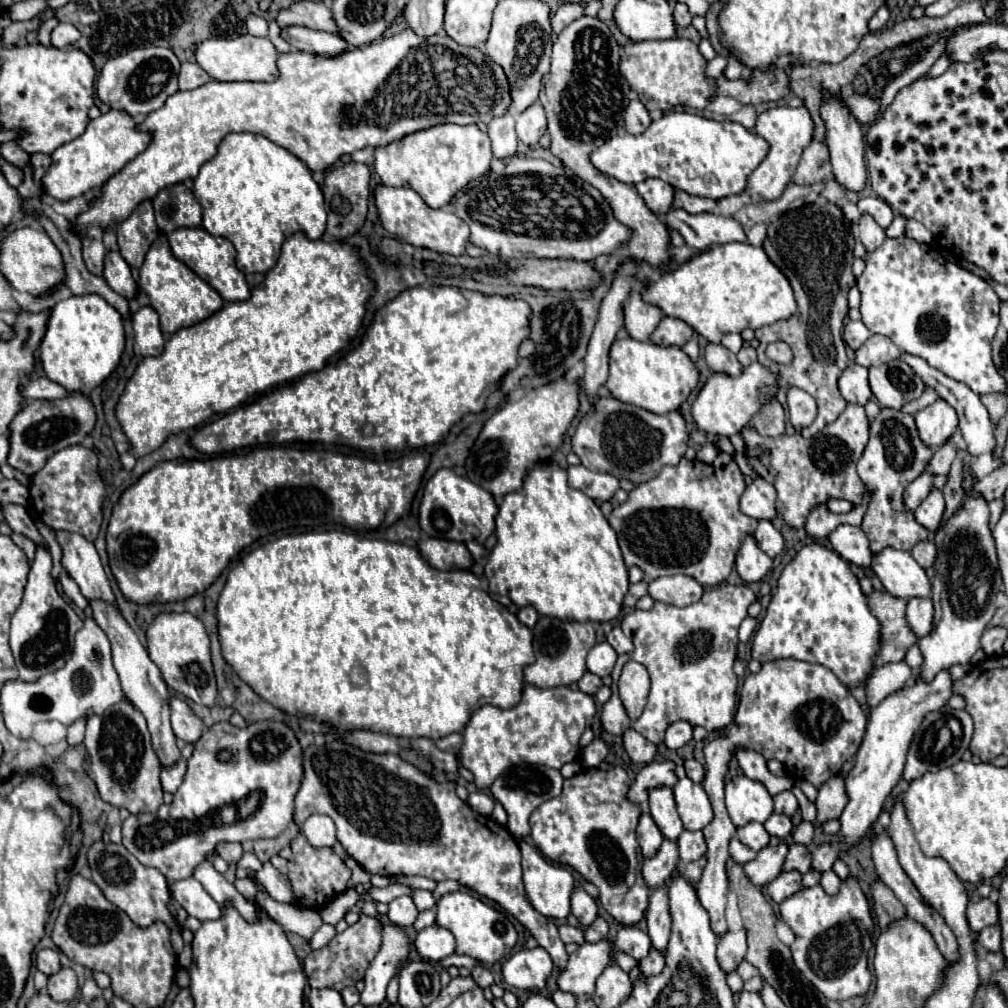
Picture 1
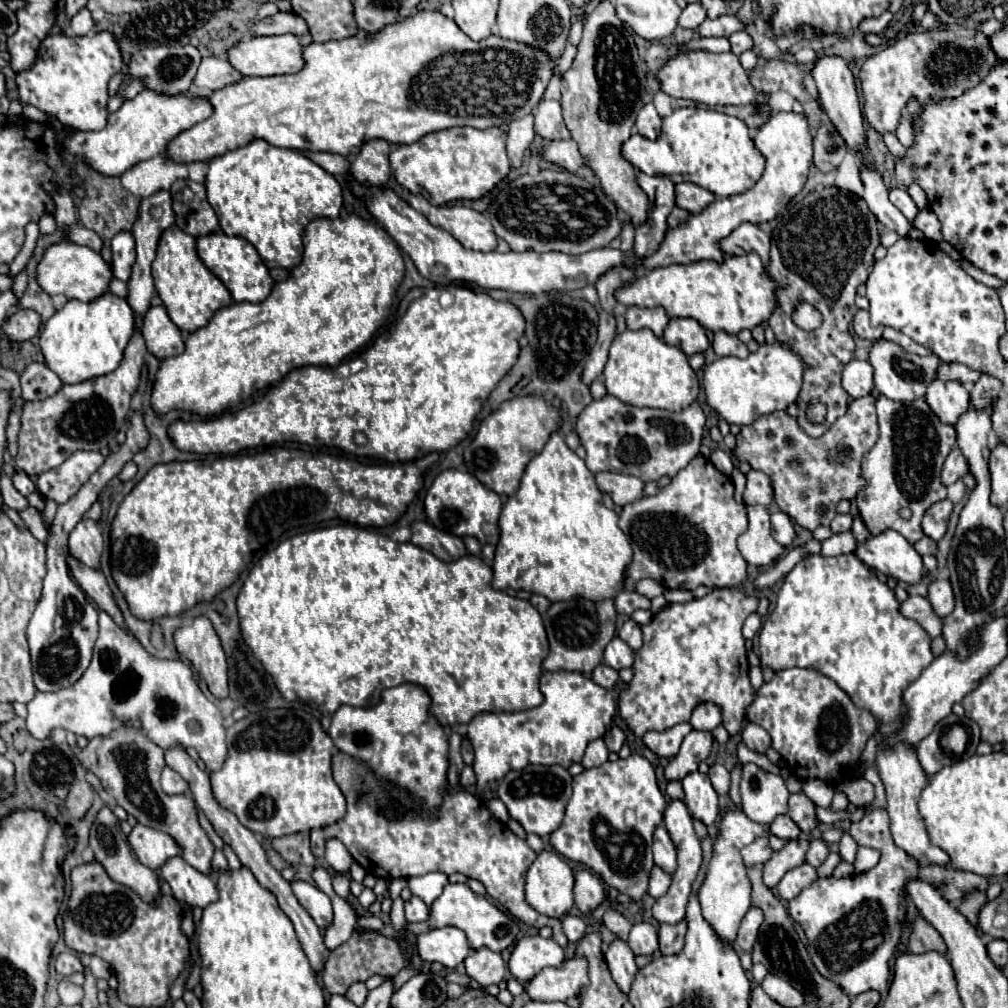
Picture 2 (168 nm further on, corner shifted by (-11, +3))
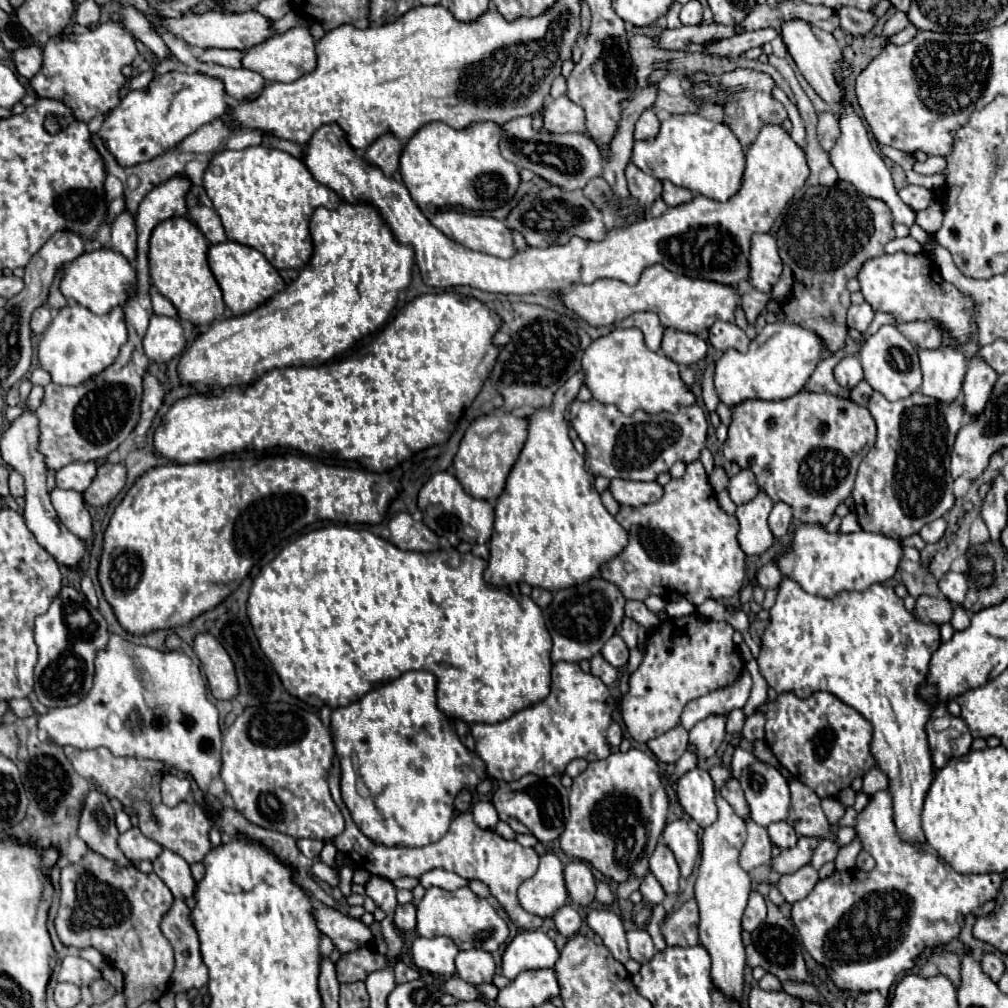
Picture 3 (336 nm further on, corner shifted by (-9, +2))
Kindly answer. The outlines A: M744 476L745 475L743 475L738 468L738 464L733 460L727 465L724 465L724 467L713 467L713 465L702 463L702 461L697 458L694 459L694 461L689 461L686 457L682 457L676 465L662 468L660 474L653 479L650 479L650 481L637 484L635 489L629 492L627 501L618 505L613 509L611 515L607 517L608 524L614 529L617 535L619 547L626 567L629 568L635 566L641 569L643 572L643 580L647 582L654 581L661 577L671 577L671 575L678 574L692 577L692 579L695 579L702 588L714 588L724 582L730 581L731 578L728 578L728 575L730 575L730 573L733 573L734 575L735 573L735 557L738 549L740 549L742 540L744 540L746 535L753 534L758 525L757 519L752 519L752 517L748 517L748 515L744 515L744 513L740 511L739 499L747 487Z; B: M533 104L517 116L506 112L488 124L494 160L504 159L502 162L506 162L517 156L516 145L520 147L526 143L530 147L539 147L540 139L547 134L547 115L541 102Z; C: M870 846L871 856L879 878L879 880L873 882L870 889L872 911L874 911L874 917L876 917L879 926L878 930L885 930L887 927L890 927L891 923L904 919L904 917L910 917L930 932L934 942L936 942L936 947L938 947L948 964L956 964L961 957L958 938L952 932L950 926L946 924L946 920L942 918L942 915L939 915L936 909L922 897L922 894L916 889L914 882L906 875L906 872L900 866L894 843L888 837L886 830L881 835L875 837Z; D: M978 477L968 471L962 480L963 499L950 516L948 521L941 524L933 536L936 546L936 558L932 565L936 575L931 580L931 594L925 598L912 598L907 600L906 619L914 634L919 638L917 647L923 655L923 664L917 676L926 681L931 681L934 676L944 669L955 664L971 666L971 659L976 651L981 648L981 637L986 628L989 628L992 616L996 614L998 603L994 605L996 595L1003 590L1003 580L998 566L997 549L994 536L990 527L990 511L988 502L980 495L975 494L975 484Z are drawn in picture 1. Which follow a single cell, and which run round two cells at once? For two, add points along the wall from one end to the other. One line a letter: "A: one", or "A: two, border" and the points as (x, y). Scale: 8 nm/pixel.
A: one
B: two, border (515, 116), (514, 130), (520, 144)
C: two, border (879, 880), (891, 890), (905, 909), (907, 916)
D: two, border (929, 595), (934, 611), (932, 628), (927, 634), (919, 638)

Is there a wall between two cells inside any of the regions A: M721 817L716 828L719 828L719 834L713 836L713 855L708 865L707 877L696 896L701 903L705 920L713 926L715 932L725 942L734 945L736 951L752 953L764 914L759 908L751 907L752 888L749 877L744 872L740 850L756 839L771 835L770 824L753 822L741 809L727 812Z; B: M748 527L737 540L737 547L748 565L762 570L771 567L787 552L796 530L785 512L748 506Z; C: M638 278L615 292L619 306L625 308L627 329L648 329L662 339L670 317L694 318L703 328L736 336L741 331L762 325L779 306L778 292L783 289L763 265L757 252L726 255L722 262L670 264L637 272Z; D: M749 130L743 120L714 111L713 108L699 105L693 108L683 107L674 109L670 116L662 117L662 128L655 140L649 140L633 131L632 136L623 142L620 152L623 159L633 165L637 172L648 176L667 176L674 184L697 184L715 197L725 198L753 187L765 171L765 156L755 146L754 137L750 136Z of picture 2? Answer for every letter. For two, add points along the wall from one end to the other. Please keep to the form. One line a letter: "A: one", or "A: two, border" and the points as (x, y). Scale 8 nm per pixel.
A: two, border (752, 907), (739, 922), (733, 941), (734, 944)
B: two, border (770, 510), (769, 524), (771, 534), (786, 548)
C: two, border (625, 308), (628, 305), (660, 306), (669, 317)
D: one

